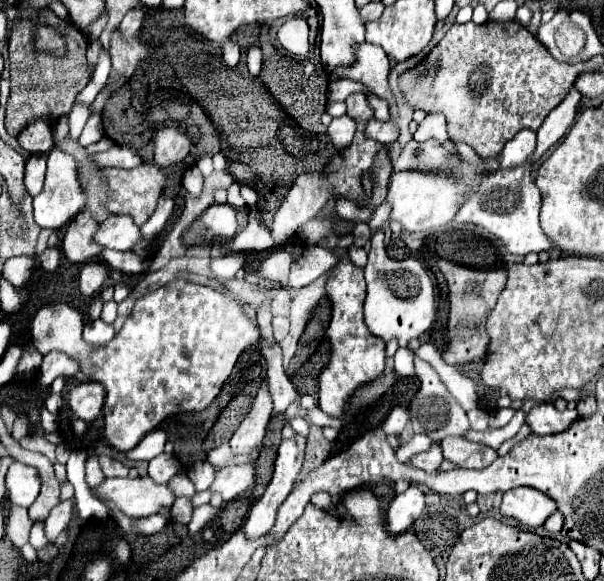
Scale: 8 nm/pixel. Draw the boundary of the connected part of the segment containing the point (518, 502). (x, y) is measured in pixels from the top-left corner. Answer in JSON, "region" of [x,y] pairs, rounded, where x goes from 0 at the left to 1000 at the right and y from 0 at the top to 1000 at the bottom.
{"region":[[[853,838],[849,845],[836,845],[829,866],[829,886],[856,893],[869,907],[896,907],[919,880],[922,866],[879,838]]]}

